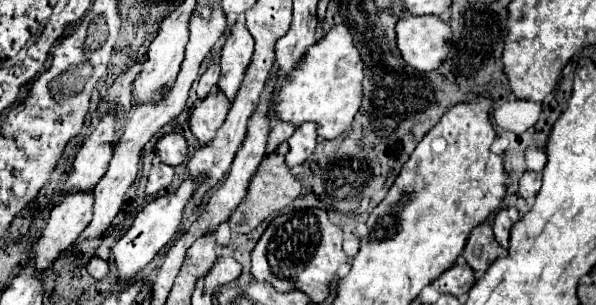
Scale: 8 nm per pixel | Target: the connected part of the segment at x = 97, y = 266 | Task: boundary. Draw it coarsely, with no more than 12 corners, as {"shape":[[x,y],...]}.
{"shape":[[94,256],[88,262],[88,272],[102,280],[108,276],[108,262]]}

